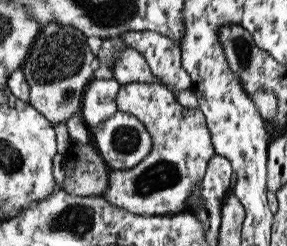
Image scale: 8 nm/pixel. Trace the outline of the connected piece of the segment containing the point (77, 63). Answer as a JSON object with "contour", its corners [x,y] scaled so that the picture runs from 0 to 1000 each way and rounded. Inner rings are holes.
{"contour":[[[174,89],[167,106],[139,114],[139,138],[125,146],[125,171],[105,203],[105,228],[84,244],[70,276],[105,350],[98,423],[111,439],[132,439],[132,455],[146,455],[160,488],[174,488],[181,520],[195,520],[202,496],[230,496],[237,480],[279,463],[293,366],[328,325],[334,228],[307,195],[300,163],[307,146],[258,106]]]}

